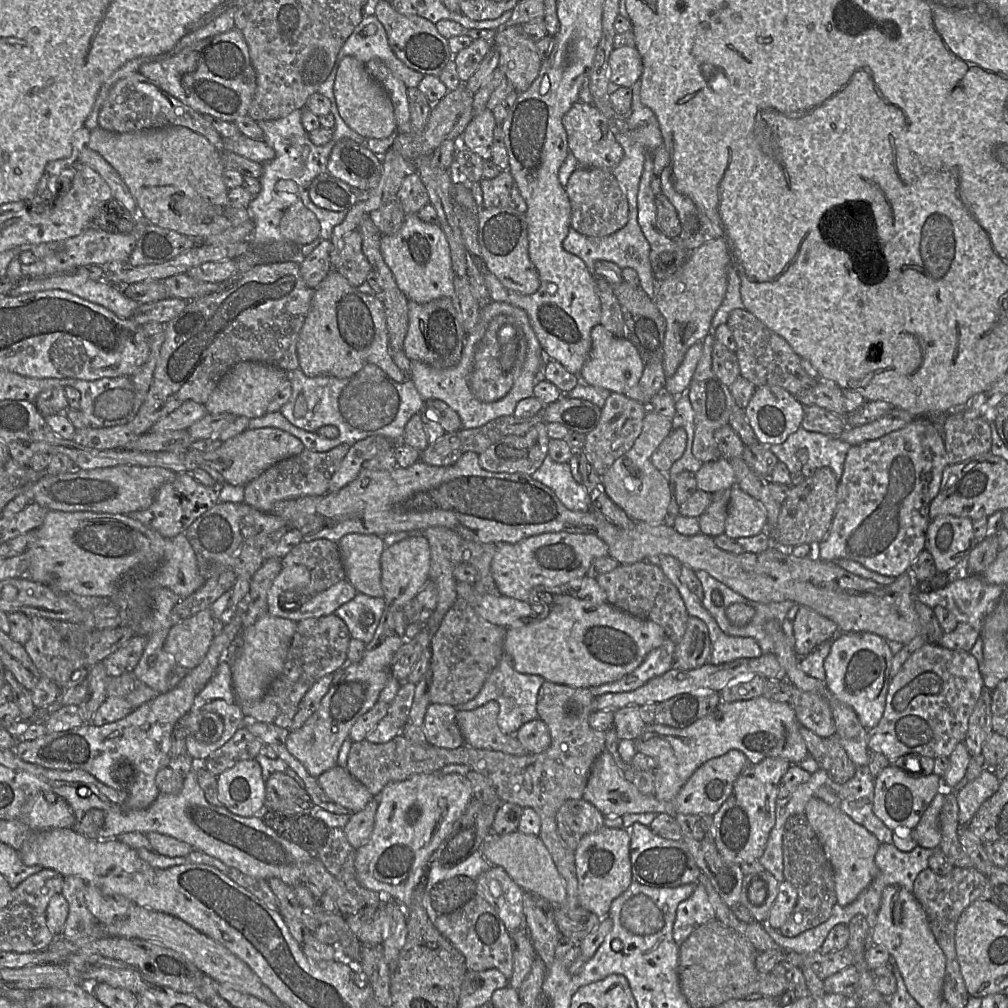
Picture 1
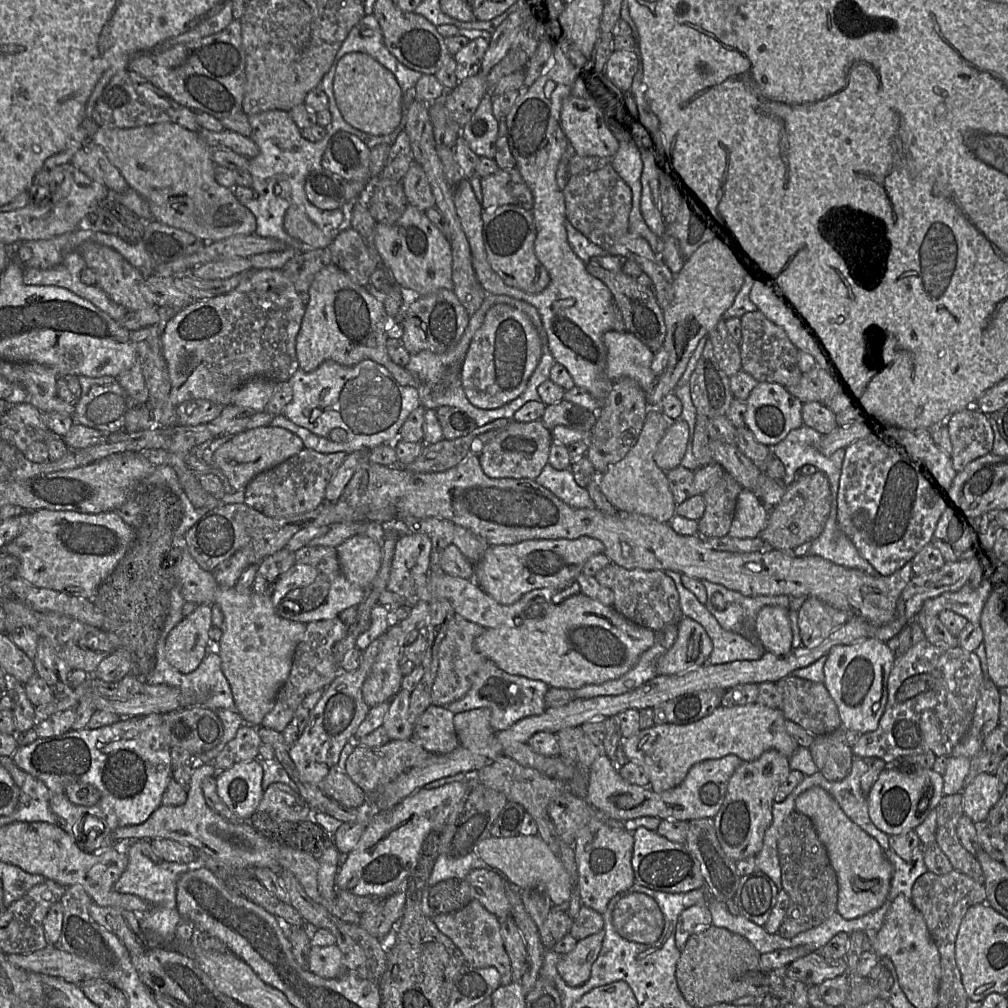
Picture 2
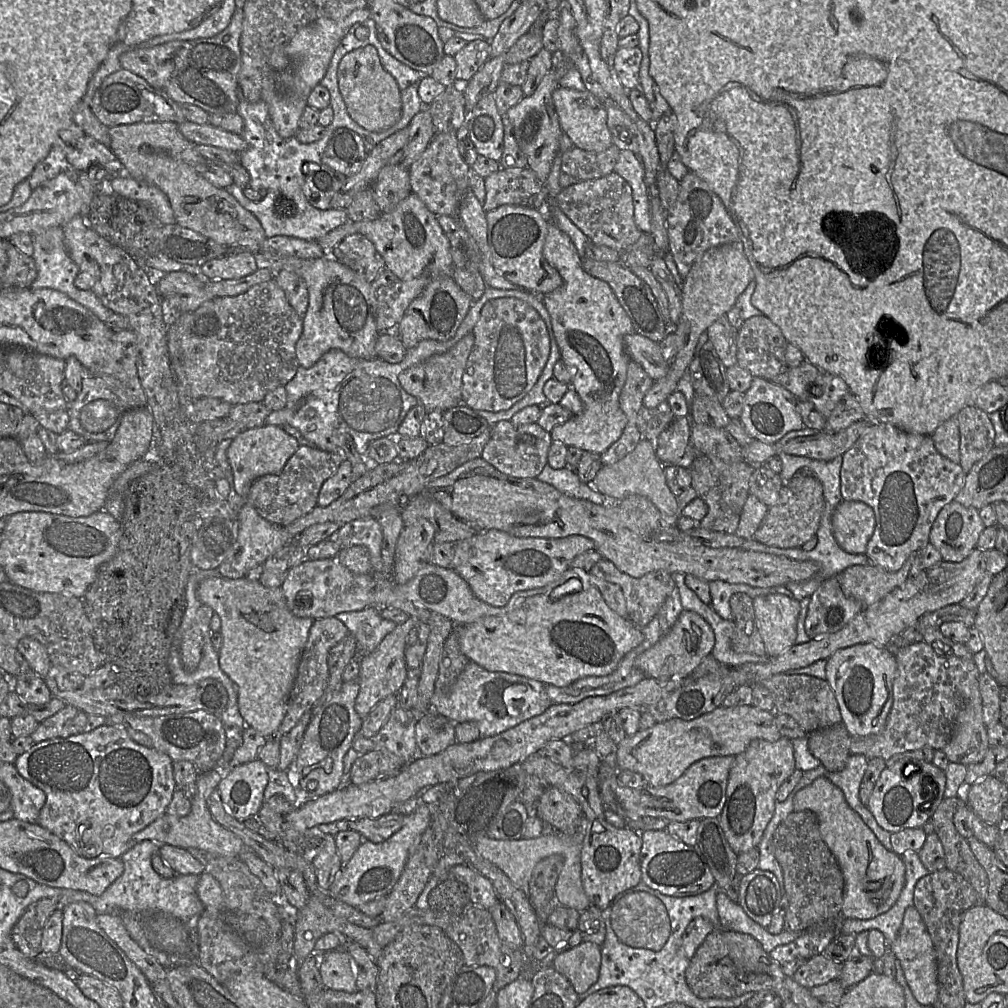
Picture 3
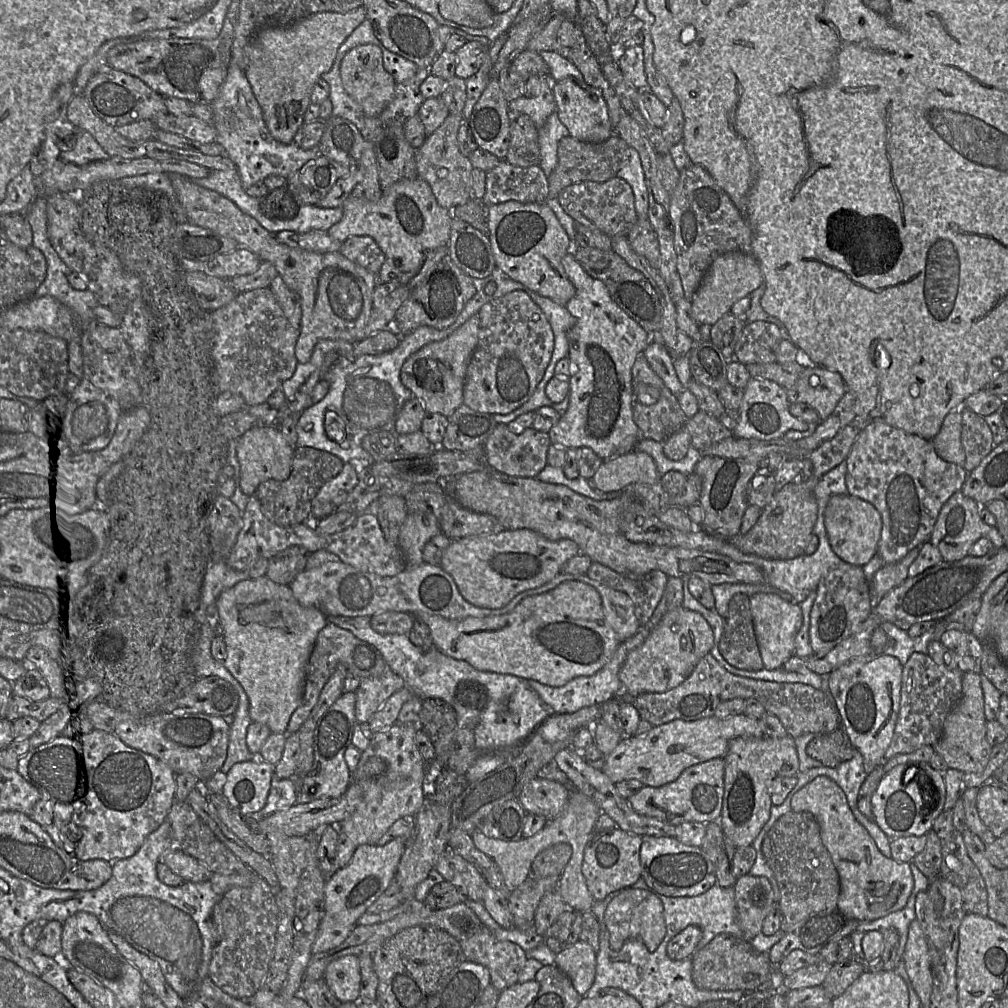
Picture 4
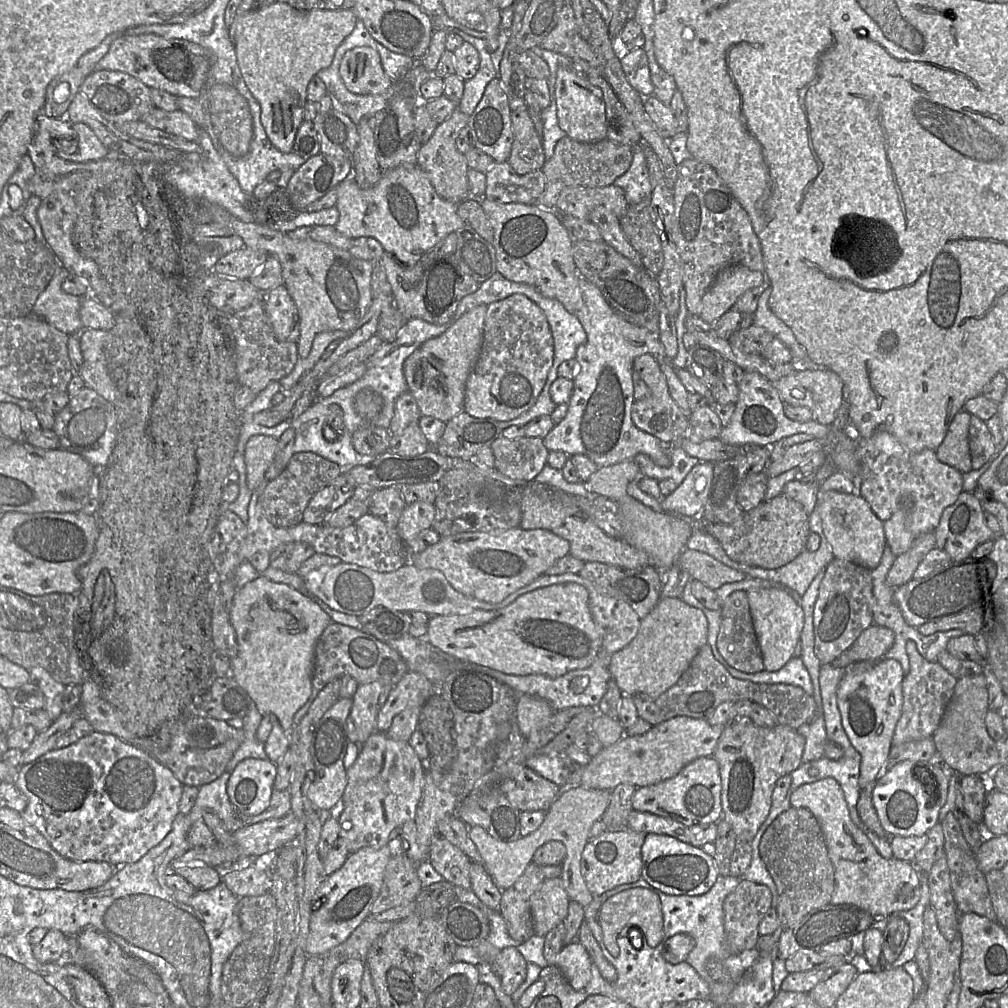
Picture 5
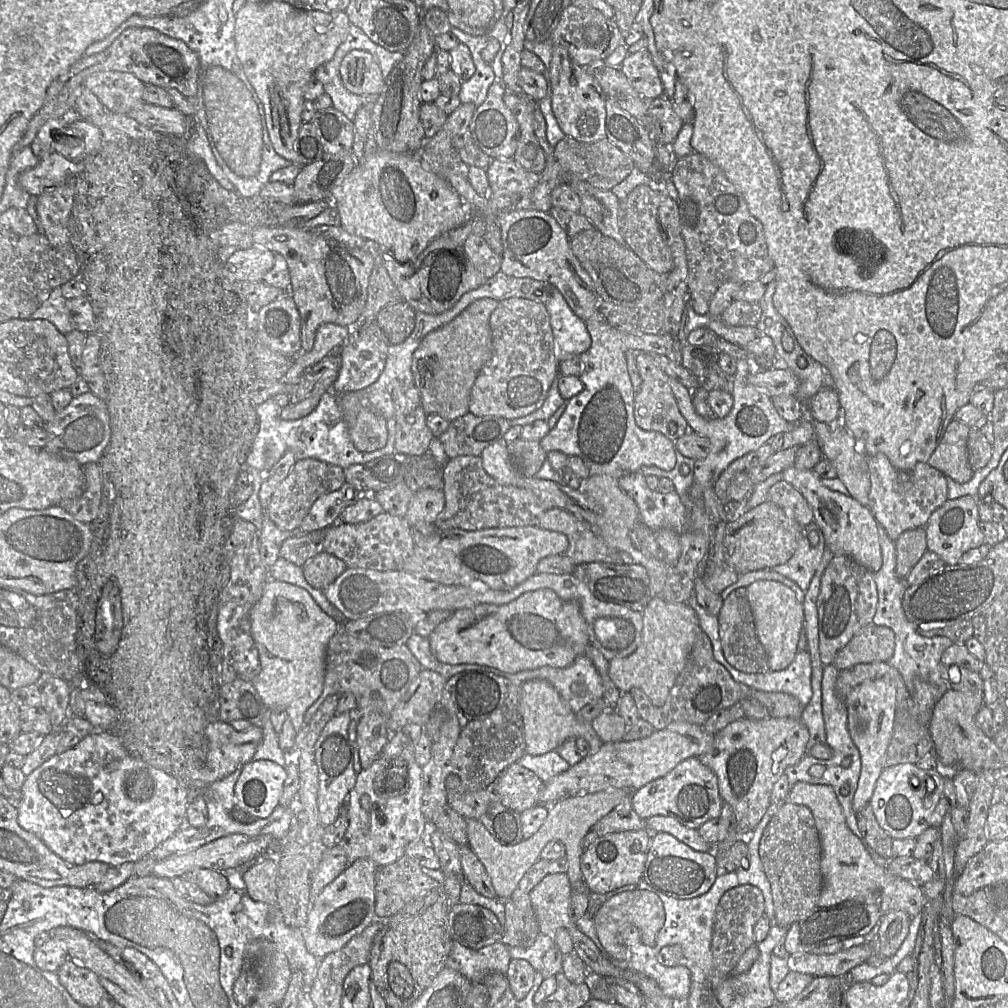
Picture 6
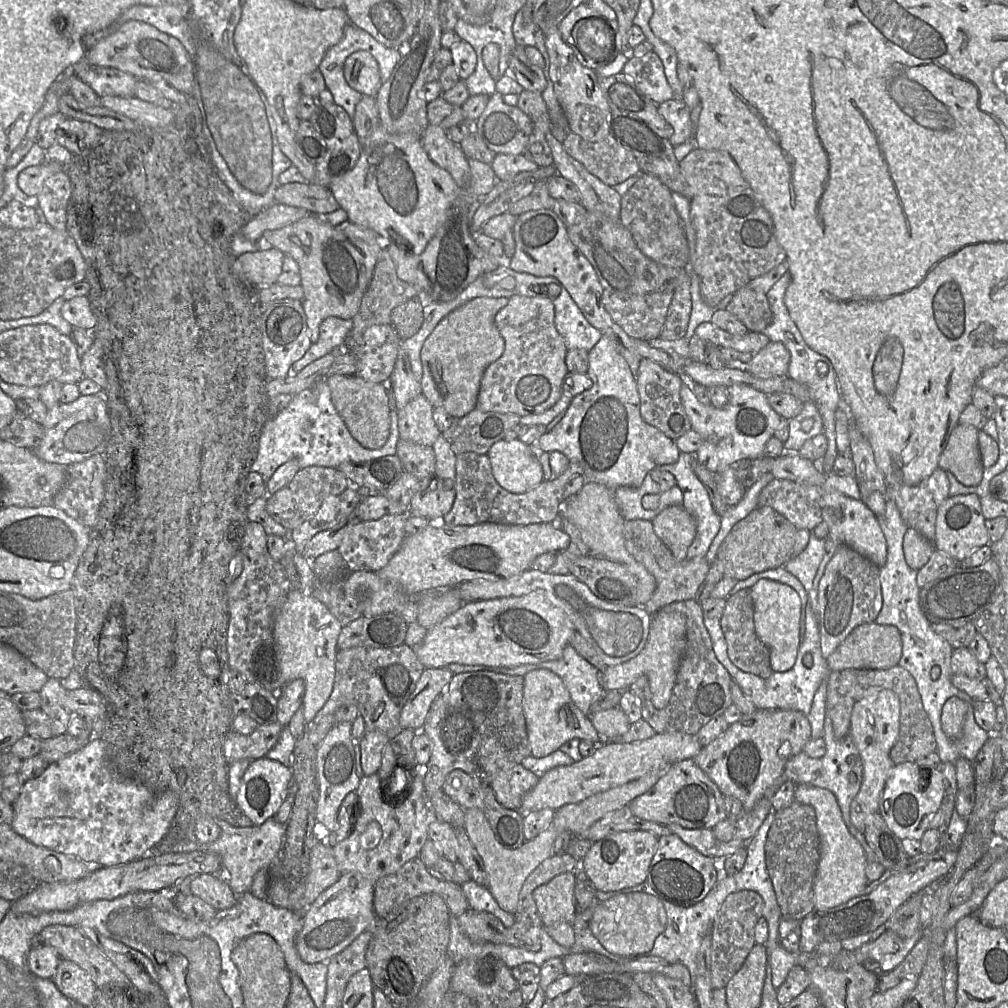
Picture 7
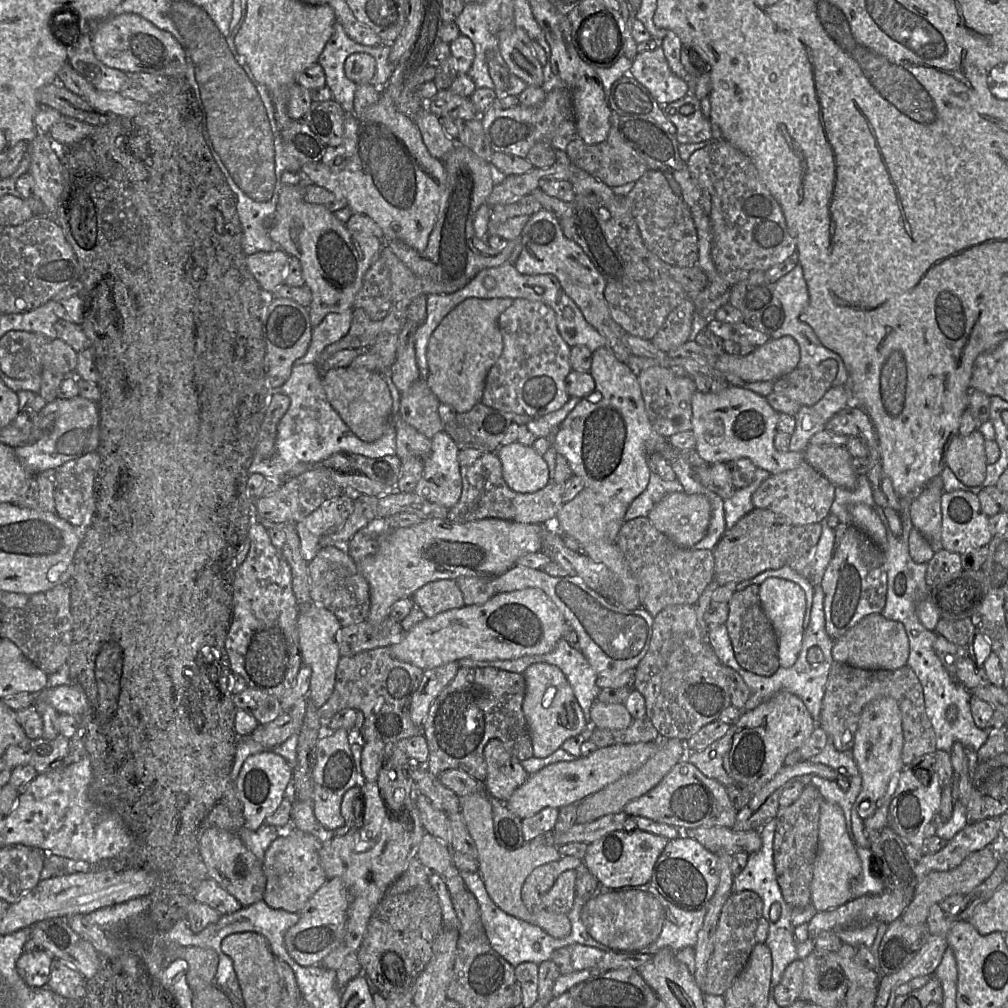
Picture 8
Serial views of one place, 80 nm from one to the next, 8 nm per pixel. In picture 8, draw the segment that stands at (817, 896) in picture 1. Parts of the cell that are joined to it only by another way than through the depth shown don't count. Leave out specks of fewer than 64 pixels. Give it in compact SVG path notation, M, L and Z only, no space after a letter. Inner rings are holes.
M808 784L798 799L787 807L779 807L775 817L773 861L777 882L784 900L792 909L811 904L811 882L818 850L820 806L824 801L817 788Z

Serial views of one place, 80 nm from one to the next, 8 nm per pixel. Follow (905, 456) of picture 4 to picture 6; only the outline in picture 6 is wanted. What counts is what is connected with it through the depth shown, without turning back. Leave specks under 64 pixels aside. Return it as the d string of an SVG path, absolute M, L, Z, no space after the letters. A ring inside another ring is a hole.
M882 453L866 456L866 461L871 483L870 510L894 542L906 530L924 528L932 514L948 500L946 475L929 463L919 462L912 470L903 471L896 469Z

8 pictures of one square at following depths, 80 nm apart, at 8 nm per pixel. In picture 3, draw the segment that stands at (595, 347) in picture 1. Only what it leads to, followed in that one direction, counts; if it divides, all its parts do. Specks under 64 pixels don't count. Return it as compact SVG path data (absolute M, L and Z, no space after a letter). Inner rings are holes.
M632 333L624 337L624 345L631 361L638 363L654 381L667 374L669 364L662 357L659 343Z

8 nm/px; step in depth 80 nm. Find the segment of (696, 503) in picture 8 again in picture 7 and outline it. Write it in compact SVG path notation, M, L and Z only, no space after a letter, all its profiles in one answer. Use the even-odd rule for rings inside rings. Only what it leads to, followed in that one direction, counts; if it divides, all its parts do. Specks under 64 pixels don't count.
M672 505L662 510L652 521L658 538L677 560L686 559L689 546L696 535L696 521L682 505Z

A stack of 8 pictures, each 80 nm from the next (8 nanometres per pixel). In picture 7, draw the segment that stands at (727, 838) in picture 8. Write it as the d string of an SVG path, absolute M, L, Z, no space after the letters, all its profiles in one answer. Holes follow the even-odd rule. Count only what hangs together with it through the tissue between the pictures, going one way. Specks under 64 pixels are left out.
M678 824L665 826L667 826L671 833L679 836L681 840L695 848L701 854L713 857L718 861L747 846L747 841L740 839L727 842L720 841L714 836L712 829L687 829Z

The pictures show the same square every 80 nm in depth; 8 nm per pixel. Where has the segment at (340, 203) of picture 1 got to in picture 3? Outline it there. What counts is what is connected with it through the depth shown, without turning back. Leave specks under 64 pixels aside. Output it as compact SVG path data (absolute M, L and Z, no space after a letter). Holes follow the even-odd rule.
M305 163L303 173L305 175L303 193L307 201L320 210L331 208L332 198L348 178L323 163Z

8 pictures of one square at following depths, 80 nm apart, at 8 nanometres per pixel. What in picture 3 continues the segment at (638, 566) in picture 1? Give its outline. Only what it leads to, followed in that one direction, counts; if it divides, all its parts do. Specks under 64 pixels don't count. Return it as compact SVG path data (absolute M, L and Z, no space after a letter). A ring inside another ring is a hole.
M601 559L596 562L589 572L598 579L618 585L625 597L627 619L635 626L646 626L657 614L667 597L676 588L672 576L666 571L653 571L641 577L633 577L621 572L612 562Z

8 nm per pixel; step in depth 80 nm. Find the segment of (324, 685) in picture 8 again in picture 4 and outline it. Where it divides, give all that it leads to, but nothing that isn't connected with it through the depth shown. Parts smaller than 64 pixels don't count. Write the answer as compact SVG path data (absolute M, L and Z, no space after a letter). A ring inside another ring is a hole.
M266 576L240 581L223 591L215 605L227 651L223 664L246 692L252 722L267 725L272 733L284 734L292 713L303 701L308 661L318 633L328 622L327 616L317 608L302 606L288 585L276 584Z

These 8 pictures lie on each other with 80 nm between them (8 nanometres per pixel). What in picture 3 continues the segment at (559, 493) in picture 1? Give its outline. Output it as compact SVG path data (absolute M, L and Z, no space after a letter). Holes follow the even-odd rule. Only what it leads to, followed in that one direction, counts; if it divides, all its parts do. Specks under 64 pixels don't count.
M547 463L537 479L576 499L587 500L598 505L606 504L609 501L592 484L582 482L576 472L568 467L554 469Z

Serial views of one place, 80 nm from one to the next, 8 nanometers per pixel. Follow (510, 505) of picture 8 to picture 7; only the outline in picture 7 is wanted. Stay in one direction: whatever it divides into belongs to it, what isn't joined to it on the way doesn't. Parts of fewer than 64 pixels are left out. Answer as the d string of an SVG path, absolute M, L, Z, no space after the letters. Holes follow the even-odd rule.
M475 452L458 454L454 485L455 500L450 511L440 521L449 526L470 526L486 522L509 525L556 524L564 504L565 485L574 475L568 466L557 478L543 481L525 493L516 494L505 490L497 483L487 454Z

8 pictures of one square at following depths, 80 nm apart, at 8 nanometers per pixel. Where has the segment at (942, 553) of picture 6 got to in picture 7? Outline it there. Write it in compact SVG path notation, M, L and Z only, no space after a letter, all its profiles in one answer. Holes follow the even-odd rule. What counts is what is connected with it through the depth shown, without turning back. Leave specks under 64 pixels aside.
M978 495L949 496L937 509L936 531L933 541L935 550L944 552L961 563L973 551L990 544L985 521Z

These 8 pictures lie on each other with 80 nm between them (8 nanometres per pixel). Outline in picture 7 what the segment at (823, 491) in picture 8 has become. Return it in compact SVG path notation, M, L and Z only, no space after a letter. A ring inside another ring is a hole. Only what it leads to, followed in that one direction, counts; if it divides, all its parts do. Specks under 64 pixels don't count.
M774 478L760 492L758 506L769 506L797 529L813 530L822 521L822 488Z

